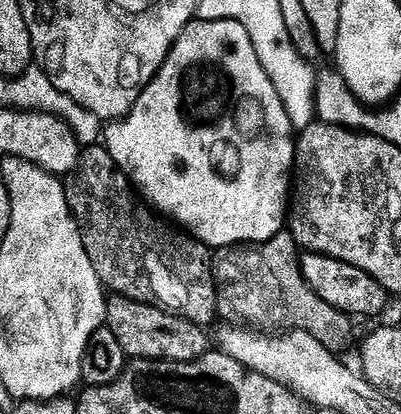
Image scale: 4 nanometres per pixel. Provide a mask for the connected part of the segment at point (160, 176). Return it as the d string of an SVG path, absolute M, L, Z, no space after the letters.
M200 19L191 22L172 46L168 58L162 63L162 69L154 75L154 81L147 88L142 89L136 106L125 120L111 123L105 129L104 147L110 152L110 157L116 162L118 169L144 197L147 205L153 206L163 217L169 218L179 229L185 230L193 239L199 240L201 244L211 250L217 250L217 248L230 250L235 246L267 244L287 227L288 201L292 196L296 129L292 126L292 122L284 110L284 102L280 102L280 94L276 94L276 86L272 82L272 78L268 78L268 74L264 74L264 70L260 66L260 58L256 58L256 50L252 46L252 38L248 38L248 30L244 30L244 26L240 26L240 22Z

